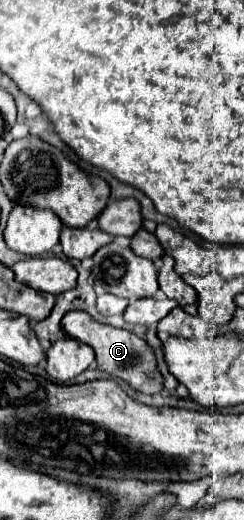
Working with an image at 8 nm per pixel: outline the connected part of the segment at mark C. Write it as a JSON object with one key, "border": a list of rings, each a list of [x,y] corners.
{"border":[[[67,312],[61,320],[61,326],[63,326],[63,332],[67,332],[67,336],[71,336],[83,344],[89,344],[95,350],[99,370],[125,380],[131,388],[135,388],[143,394],[157,394],[163,388],[163,376],[157,370],[155,352],[143,338],[135,336],[129,330],[101,324],[101,322],[93,320],[91,316],[87,316],[85,312]]]}

